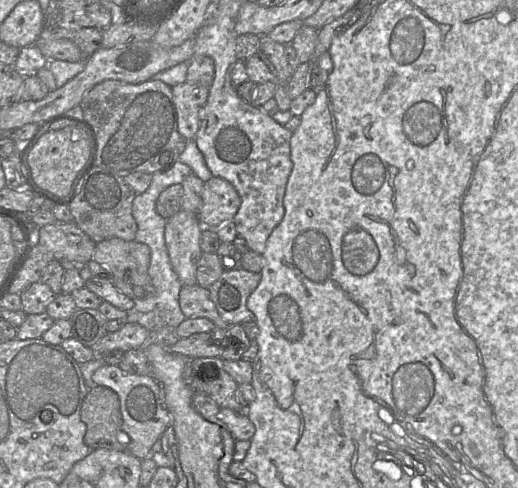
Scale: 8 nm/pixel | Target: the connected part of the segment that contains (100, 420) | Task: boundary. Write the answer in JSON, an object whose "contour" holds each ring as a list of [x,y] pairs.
{"contour":[[[98,385],[90,388],[82,403],[80,417],[86,425],[84,443],[91,450],[126,451],[126,446],[118,440],[118,434],[123,431],[123,418],[115,391]]]}

